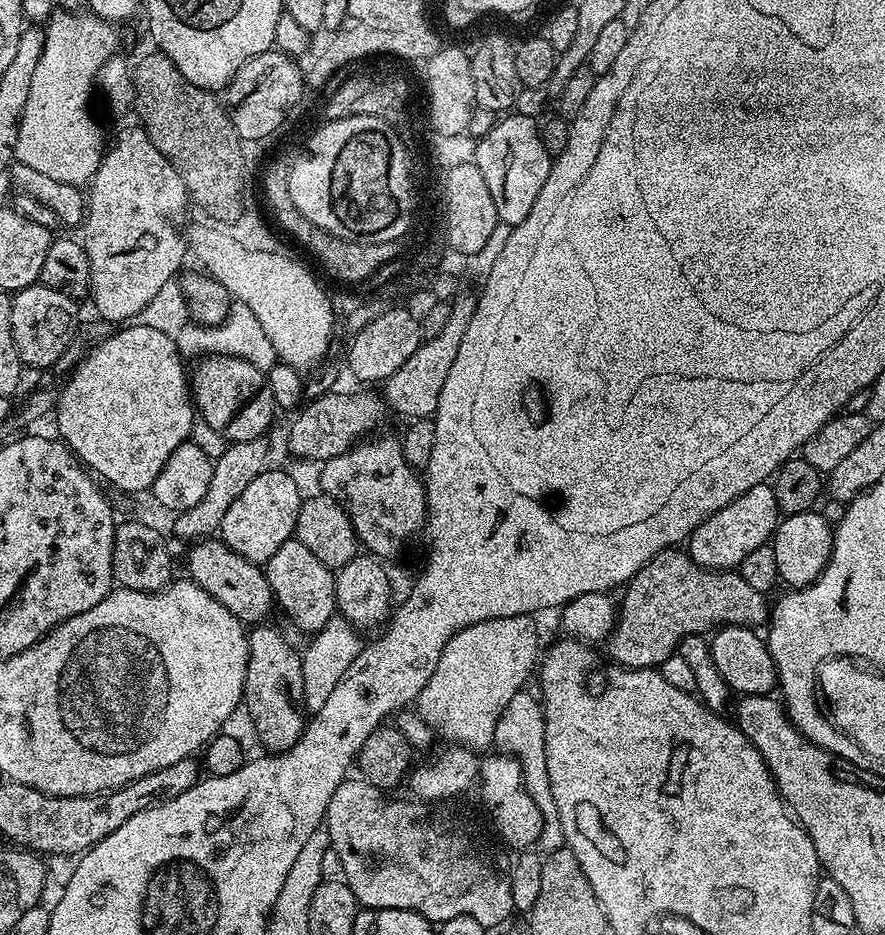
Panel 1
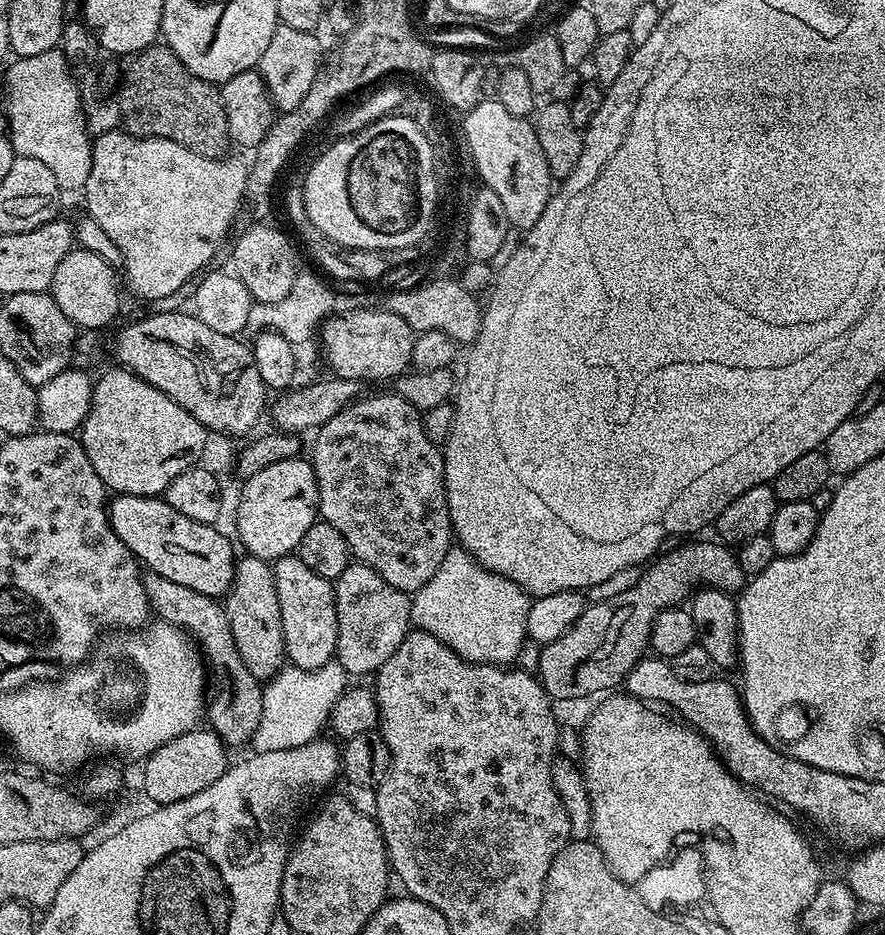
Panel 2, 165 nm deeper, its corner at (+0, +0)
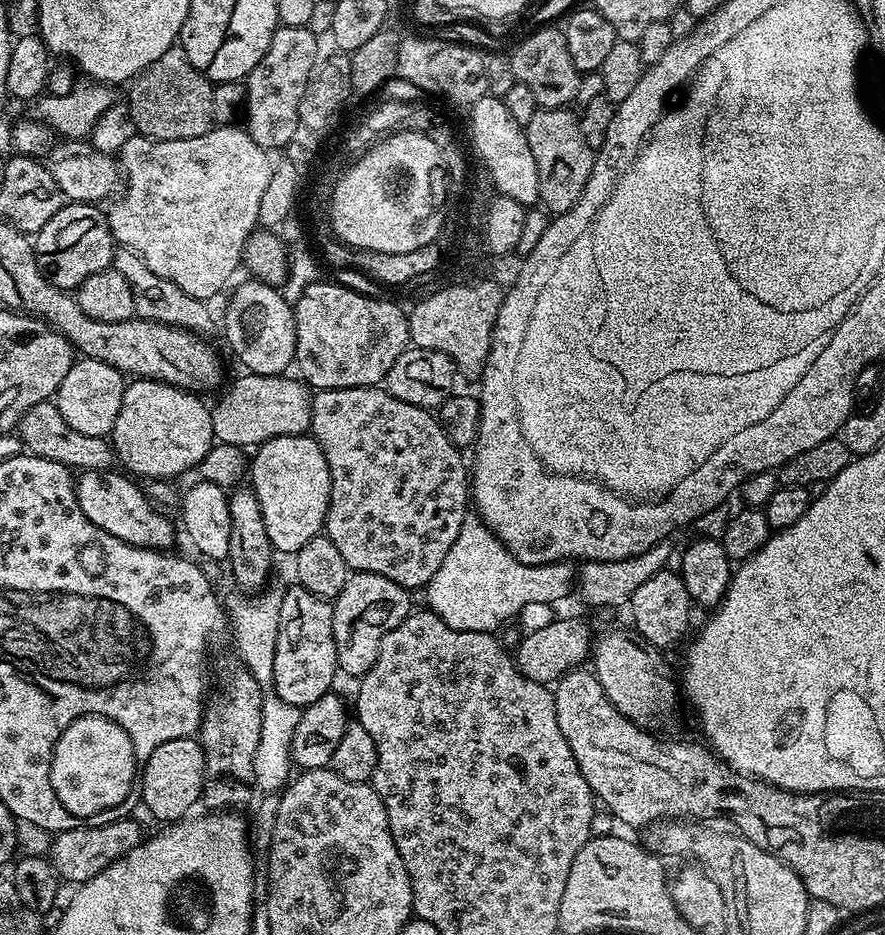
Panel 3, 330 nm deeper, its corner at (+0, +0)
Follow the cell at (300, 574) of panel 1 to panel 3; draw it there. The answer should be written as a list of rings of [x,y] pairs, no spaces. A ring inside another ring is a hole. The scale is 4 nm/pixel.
[[[299,586],[286,589],[280,600],[280,612],[278,608],[274,616],[274,639],[272,681],[282,702],[290,702],[290,706],[303,710],[333,691],[332,683],[338,677],[338,669],[332,604],[329,601]]]

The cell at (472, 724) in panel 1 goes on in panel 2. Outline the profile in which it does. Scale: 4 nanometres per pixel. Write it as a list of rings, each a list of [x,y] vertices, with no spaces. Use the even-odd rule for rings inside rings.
[[[454,546],[449,550],[446,558],[442,558],[442,566],[434,570],[434,578],[430,578],[430,582],[426,582],[426,586],[422,586],[417,592],[411,593],[410,603],[411,623],[419,631],[429,632],[434,638],[441,640],[463,660],[497,666],[508,666],[519,661],[520,648],[528,634],[526,618],[532,605],[529,593],[519,588],[515,580],[507,580],[506,577],[484,568],[462,546]]]

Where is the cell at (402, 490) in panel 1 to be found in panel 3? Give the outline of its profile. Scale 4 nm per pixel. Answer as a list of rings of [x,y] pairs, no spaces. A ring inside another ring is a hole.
[[[384,386],[319,389],[312,397],[310,434],[319,442],[322,454],[326,454],[326,466],[330,466],[330,506],[328,517],[324,519],[324,528],[330,542],[334,542],[334,546],[338,546],[338,551],[342,553],[342,558],[346,558],[349,569],[352,572],[382,574],[382,578],[390,578],[390,582],[409,590],[427,589],[428,583],[442,566],[442,558],[446,558],[450,546],[454,546],[454,538],[458,538],[462,522],[470,515],[470,468],[467,463],[464,465],[465,453],[454,442],[450,442],[439,419],[429,409],[410,406],[410,402],[394,398]]]

